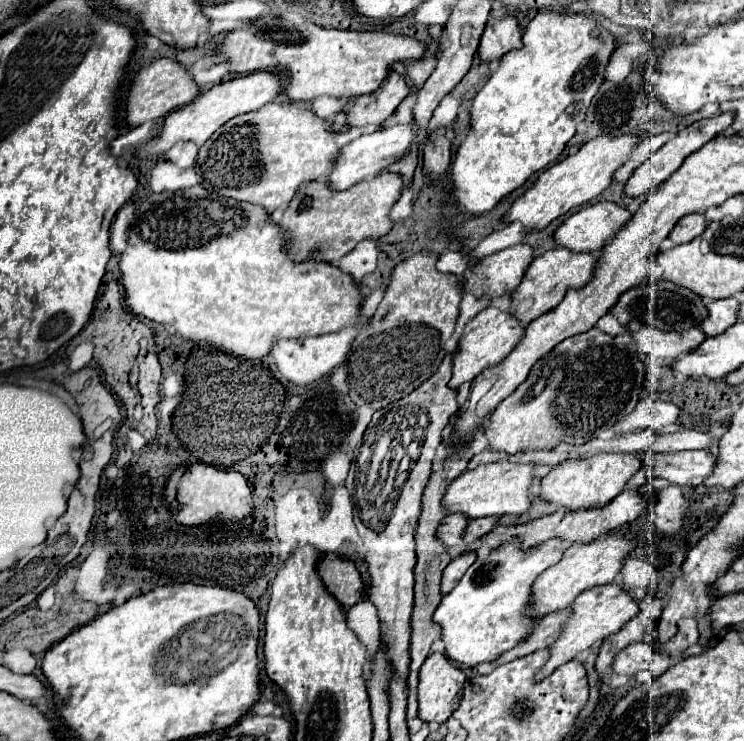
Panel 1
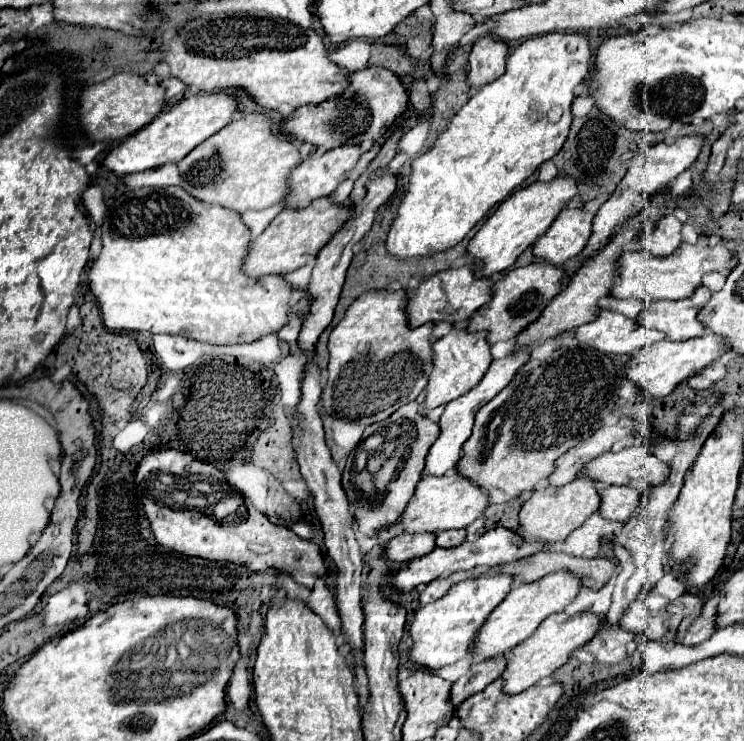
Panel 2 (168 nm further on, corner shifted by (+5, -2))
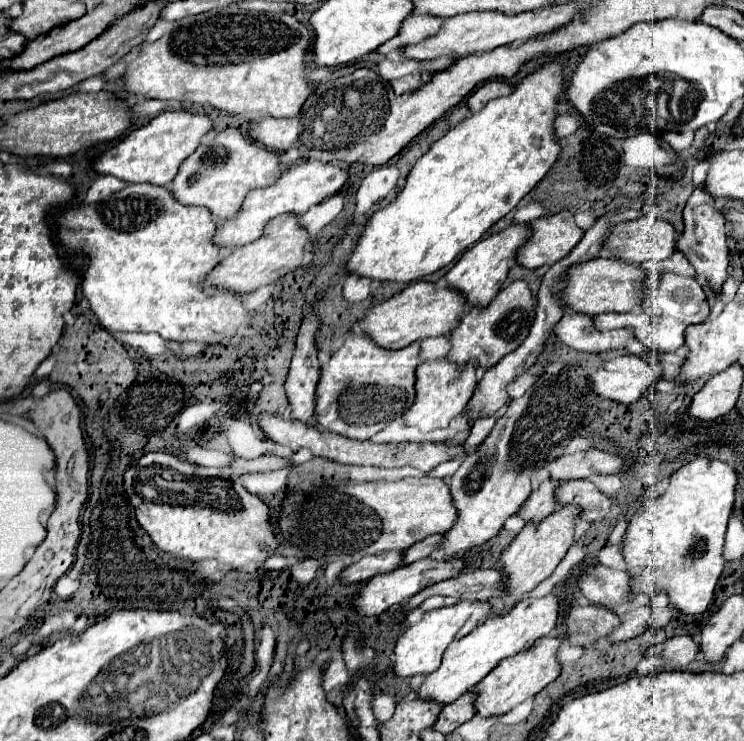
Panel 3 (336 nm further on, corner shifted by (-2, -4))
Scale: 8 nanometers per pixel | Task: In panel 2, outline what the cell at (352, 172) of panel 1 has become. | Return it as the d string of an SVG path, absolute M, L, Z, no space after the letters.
M339 146L339 148L327 150L323 156L309 154L297 168L293 168L293 172L289 176L289 192L285 196L285 206L299 208L299 206L307 206L315 198L329 196L349 176L349 172L357 164L359 156L361 156L359 146Z

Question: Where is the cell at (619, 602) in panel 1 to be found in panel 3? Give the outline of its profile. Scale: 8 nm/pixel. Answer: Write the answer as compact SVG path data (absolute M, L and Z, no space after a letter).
M546 636L536 640L530 648L518 652L512 658L504 658L478 686L474 692L476 694L476 712L480 716L494 716L494 714L506 714L510 712L514 706L518 706L520 702L524 702L526 698L538 694L546 684L554 682L560 672L562 666L558 664L558 650L562 646L562 636Z

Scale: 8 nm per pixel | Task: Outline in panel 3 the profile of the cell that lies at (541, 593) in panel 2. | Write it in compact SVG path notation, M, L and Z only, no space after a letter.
M548 594L544 598L534 598L534 596L524 596L512 612L506 612L504 616L488 616L478 628L474 628L464 640L452 642L444 654L442 666L428 674L428 678L422 682L418 694L422 698L432 698L438 700L442 706L448 702L454 702L462 694L470 692L484 676L490 674L498 666L500 660L514 656L528 646L532 646L538 638L548 636L548 632L556 626L560 614L560 598L556 594Z

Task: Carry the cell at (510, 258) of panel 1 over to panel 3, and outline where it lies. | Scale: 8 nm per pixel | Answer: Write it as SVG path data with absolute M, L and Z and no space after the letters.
M418 280L406 286L400 294L394 294L392 298L378 304L358 322L358 328L366 332L378 346L396 350L428 336L448 334L452 328L456 328L456 324L460 324L460 316L464 316L466 310L468 302L466 296L460 294L460 290L454 290L450 286L436 288L436 284L432 282Z

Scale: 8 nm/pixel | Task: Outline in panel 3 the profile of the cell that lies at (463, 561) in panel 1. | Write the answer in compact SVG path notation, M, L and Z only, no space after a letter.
M432 596L428 600L424 600L420 604L420 610L422 612L428 612L428 610L436 610L436 608L442 608L442 606L450 606L450 604L456 604L458 600L452 598L452 596Z

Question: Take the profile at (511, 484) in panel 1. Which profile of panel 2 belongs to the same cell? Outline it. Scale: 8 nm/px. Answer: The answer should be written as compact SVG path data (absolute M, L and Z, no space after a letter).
M443 474L443 476L425 476L417 482L415 494L409 500L405 512L397 520L403 532L443 532L451 528L465 528L487 510L485 490L477 490L471 482L465 482L461 474Z

